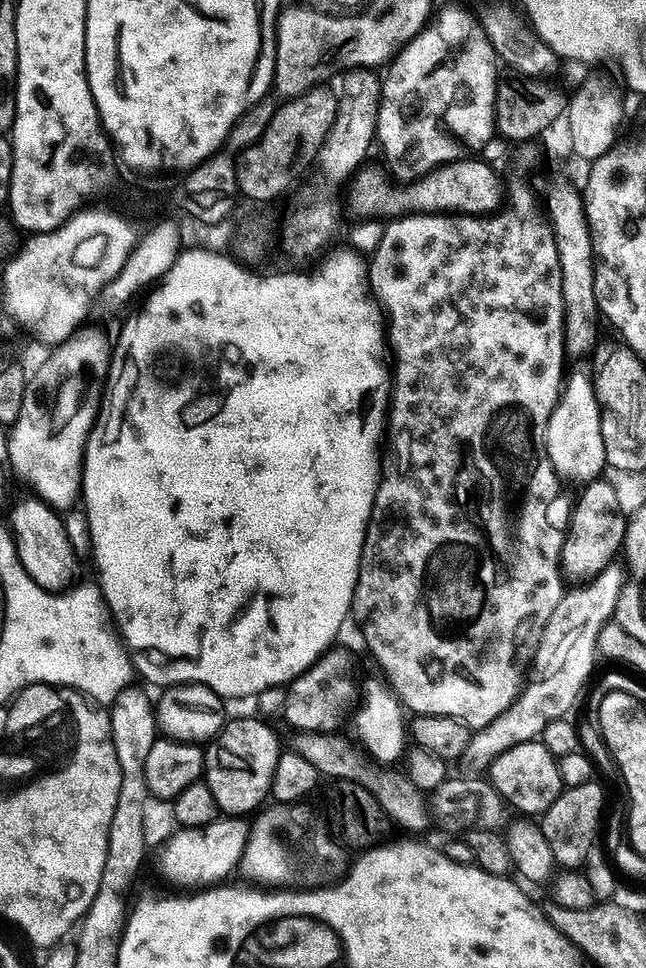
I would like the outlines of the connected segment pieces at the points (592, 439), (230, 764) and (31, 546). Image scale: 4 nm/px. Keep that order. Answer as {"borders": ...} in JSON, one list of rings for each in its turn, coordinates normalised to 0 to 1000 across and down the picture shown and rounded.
{"borders":[[[[881,383],[870,397],[867,414],[861,416],[861,421],[851,428],[842,449],[847,471],[862,492],[875,497],[909,498],[924,495],[933,489],[929,487],[937,487],[938,476],[929,439],[930,425],[932,418],[923,412],[918,385]]],[[[354,743],[316,779],[314,809],[325,812],[336,836],[353,845],[378,845],[385,842],[382,839],[395,840],[404,834],[401,831],[416,825],[421,816],[424,791],[430,791],[437,770],[426,754],[415,749],[420,747],[395,743]]],[[[45,510],[39,517],[31,517],[20,523],[15,544],[25,556],[28,576],[40,593],[46,593],[59,605],[94,613],[116,600],[111,598],[118,595],[121,577],[116,568],[110,566],[94,530],[79,521],[70,521],[67,517]]]]}

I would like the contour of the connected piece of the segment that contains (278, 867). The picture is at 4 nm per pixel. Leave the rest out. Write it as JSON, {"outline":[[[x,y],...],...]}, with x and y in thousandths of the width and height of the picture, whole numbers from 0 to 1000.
{"outline":[[[423,830],[420,834],[395,844],[396,851],[393,847],[368,894],[370,900],[393,908],[389,910],[412,915],[489,915],[506,910],[502,908],[520,888],[517,864],[514,869],[512,862],[489,848],[480,836],[471,835],[469,830]]]}

